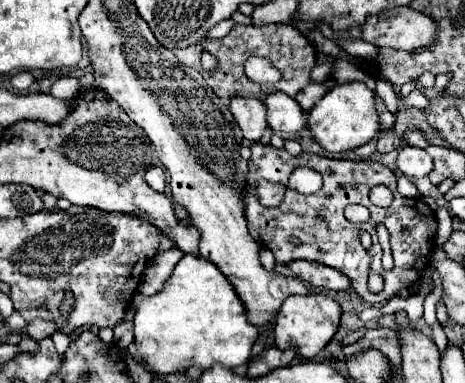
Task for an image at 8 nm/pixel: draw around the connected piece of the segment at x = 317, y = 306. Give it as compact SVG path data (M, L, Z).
M322 294L310 296L290 296L284 300L282 308L278 310L278 322L274 328L274 342L280 350L294 350L296 356L304 360L312 360L336 334L340 326L342 306Z

